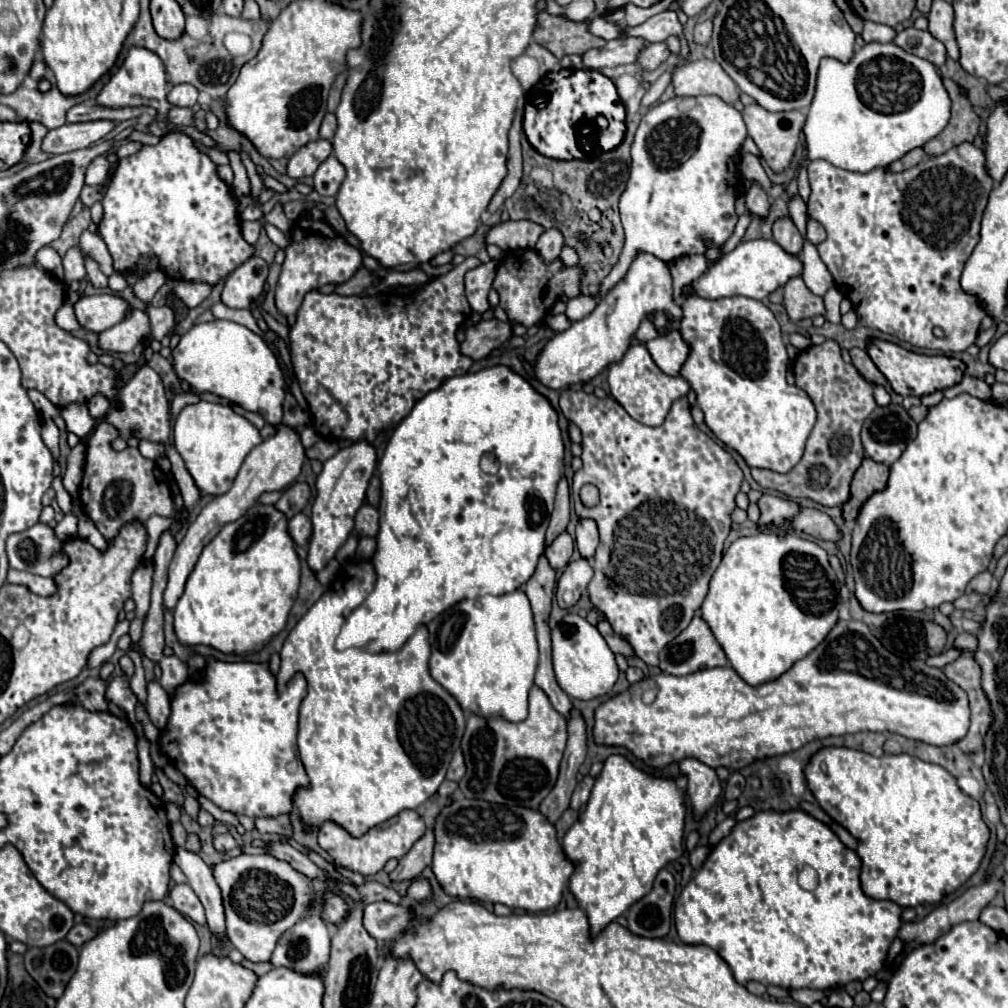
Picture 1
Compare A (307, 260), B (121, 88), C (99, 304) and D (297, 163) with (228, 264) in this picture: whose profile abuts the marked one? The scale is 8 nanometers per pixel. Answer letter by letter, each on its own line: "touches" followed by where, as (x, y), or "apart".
A: apart
B: touches (166, 131)
C: apart
D: apart

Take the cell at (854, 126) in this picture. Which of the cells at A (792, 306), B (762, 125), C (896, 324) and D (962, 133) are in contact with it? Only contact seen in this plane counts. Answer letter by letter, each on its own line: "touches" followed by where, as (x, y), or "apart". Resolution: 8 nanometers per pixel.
A: apart
B: touches (803, 126)
C: touches (845, 168)
D: touches (949, 113)

